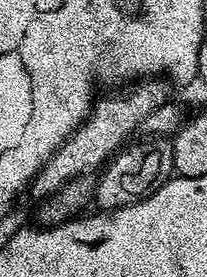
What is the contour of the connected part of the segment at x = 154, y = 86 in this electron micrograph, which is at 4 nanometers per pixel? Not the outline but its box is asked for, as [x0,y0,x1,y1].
[28,78,167,202]

